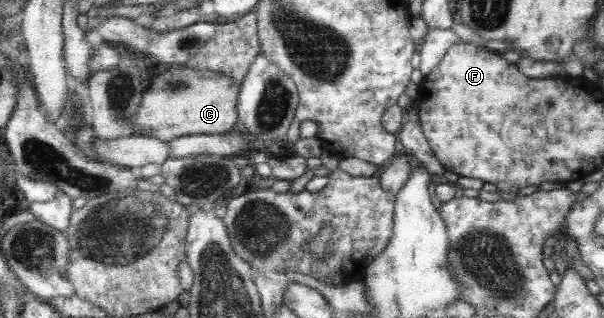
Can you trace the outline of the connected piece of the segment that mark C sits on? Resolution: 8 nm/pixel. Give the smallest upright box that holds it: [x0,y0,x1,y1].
[132,66,239,143]

